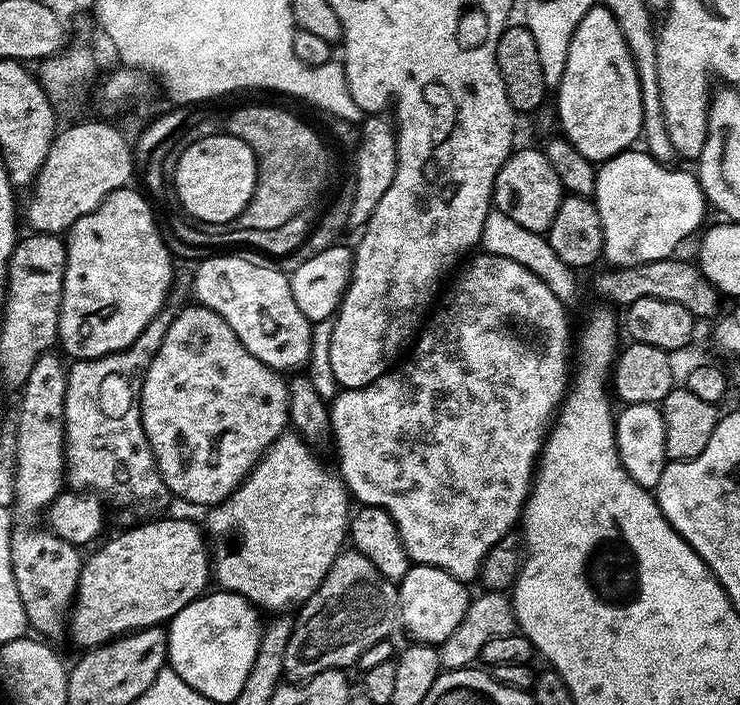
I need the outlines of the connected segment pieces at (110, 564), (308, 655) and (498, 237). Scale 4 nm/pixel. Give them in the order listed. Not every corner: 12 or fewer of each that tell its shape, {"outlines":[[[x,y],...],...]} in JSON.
{"outlines":[[[148,520],[81,563],[80,650],[167,625],[210,584],[197,521]],[[341,551],[299,609],[284,676],[348,670],[397,627],[397,585]],[[489,211],[479,247],[526,266],[565,309],[580,298],[577,273],[547,235]]]}

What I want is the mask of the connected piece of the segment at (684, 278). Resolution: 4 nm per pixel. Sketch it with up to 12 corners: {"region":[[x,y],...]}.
{"region":[[693,261],[605,267],[592,288],[612,306],[662,298],[715,317],[721,293]]}

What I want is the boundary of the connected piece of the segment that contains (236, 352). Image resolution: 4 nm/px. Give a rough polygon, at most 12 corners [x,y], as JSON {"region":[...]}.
{"region":[[181,307],[140,391],[160,477],[221,504],[290,424],[288,385]]}

